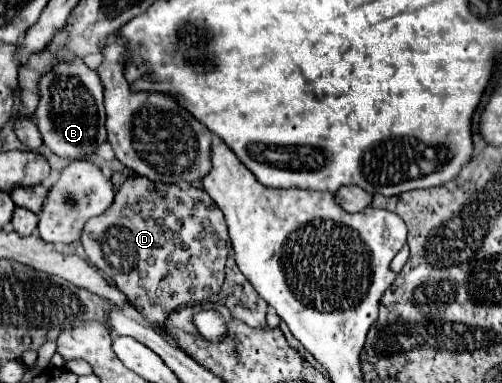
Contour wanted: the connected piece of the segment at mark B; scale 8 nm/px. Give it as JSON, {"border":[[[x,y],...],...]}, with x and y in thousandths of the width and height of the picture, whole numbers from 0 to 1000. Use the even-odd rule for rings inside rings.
{"border":[[[149,154],[145,164],[118,164],[102,191],[94,191],[82,206],[78,248],[82,248],[82,258],[78,258],[78,279],[74,279],[74,295],[70,295],[70,316],[74,316],[78,347],[86,352],[86,373],[106,399],[114,399],[118,410],[129,410],[129,415],[141,415],[141,420],[149,420],[149,415],[181,415],[189,405],[193,384],[213,368],[205,222],[201,222],[197,196],[189,185],[181,185],[161,154]]]}

